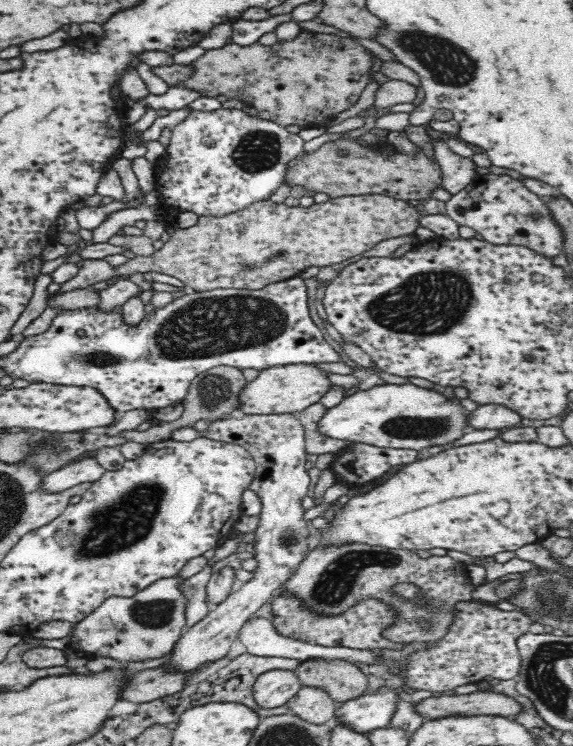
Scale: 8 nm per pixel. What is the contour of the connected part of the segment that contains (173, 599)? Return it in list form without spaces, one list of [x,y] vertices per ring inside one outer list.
[[[182,577],[160,579],[131,597],[108,597],[92,614],[74,626],[70,647],[88,660],[112,658],[120,662],[144,662],[166,656],[188,629],[186,597],[180,591],[182,582]]]

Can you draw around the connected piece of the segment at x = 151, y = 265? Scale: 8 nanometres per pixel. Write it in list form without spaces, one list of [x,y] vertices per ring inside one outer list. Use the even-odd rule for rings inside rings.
[[[365,194],[356,196],[342,196],[329,198],[324,203],[314,203],[308,208],[288,206],[285,203],[261,200],[253,202],[242,210],[231,212],[222,216],[201,216],[197,224],[189,228],[176,228],[162,248],[152,256],[136,255],[118,268],[112,267],[104,259],[83,260],[78,274],[60,285],[57,293],[64,294],[70,290],[87,288],[92,284],[104,282],[107,279],[118,278],[122,275],[136,276],[137,273],[159,272],[182,281],[186,289],[208,292],[216,288],[236,288],[260,290],[266,285],[285,282],[290,278],[298,277],[303,270],[310,266],[330,266],[342,264],[348,258],[360,256],[366,250],[374,248],[378,242],[398,238],[398,236],[415,235],[422,212],[419,207],[410,205],[408,201],[384,196],[381,194]]]

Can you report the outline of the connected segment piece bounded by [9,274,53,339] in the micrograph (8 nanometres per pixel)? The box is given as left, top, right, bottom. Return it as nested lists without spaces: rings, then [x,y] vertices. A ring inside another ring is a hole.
[[[40,274],[34,282],[33,296],[24,312],[19,316],[19,319],[14,323],[14,326],[9,330],[9,338],[21,338],[22,332],[30,326],[33,320],[36,320],[38,316],[44,312],[47,307],[48,292],[46,291],[47,286],[52,283],[50,275]]]

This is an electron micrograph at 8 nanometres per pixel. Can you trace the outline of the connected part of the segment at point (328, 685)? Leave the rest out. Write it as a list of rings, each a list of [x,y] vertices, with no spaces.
[[[304,660],[295,672],[303,686],[325,690],[337,705],[358,698],[368,690],[366,675],[345,660]]]

